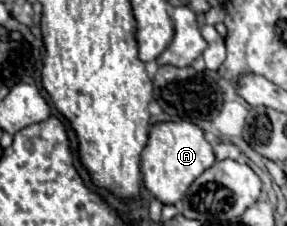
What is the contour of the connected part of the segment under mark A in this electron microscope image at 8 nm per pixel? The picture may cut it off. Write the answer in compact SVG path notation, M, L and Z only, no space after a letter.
M162 122L152 126L148 146L142 152L142 176L146 190L158 198L162 204L178 204L188 186L212 166L214 152L212 146L206 142L204 132L192 122Z

